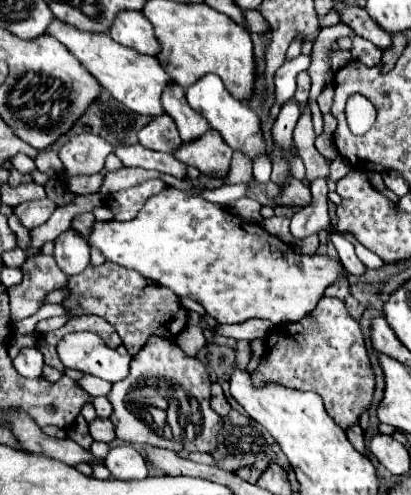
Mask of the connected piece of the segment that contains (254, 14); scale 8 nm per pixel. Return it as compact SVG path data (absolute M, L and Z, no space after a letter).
M243 11L243 13L245 13L245 17L247 17L247 25L249 25L247 29L249 29L249 31L255 31L255 33L259 33L259 35L269 31L269 29L267 29L269 23L263 19L263 15L261 15L259 11Z

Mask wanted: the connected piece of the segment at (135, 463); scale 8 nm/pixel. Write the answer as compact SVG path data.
M119 445L109 451L105 457L105 465L115 479L145 479L145 459L131 445Z

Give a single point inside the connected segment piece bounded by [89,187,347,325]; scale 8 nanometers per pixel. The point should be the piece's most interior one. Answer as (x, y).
(234, 268)

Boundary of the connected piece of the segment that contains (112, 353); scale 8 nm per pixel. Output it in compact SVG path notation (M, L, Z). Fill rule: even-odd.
M91 331L67 333L57 343L57 353L67 369L77 369L101 377L109 383L117 383L129 375L129 355L119 355L115 349Z

